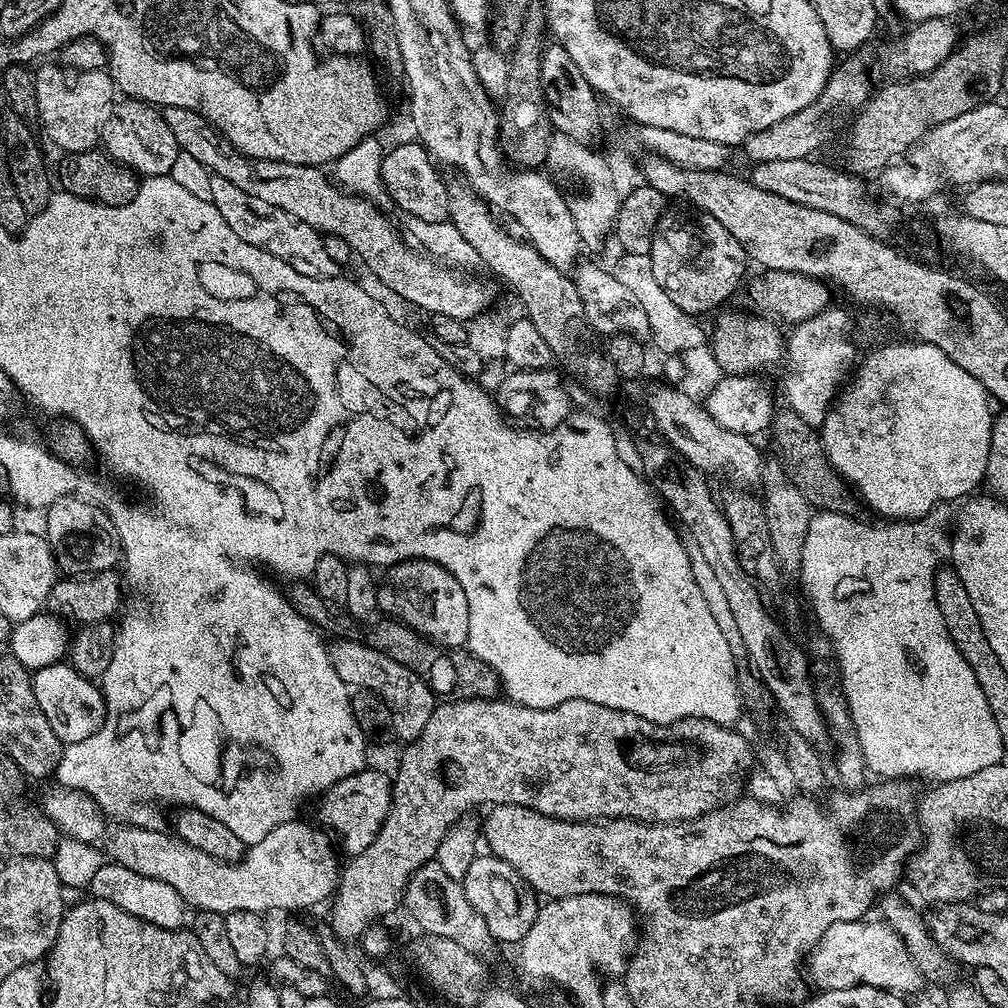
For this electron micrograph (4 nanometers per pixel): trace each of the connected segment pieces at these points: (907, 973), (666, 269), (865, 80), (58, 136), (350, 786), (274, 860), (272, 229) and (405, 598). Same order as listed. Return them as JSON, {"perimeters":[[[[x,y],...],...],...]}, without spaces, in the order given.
{"perimeters":[[[[872,919],[834,925],[807,953],[806,972],[812,975],[817,989],[829,992],[846,990],[846,986],[869,984],[886,988],[889,992],[909,994],[922,983],[920,968],[899,934],[888,923]]],[[[704,216],[704,224],[695,224],[692,220],[684,220],[681,224],[672,224],[669,228],[661,227],[652,237],[652,251],[654,278],[658,285],[674,300],[676,306],[689,314],[708,312],[719,304],[724,304],[745,283],[744,271],[750,265],[750,257],[743,246],[726,230],[726,226],[717,224],[712,216]]],[[[870,44],[849,53],[841,65],[839,63],[833,67],[822,94],[814,102],[804,106],[801,111],[788,115],[782,122],[748,136],[743,142],[742,151],[750,163],[807,159],[814,154],[812,152],[834,139],[840,130],[842,132],[847,127],[850,117],[859,112],[872,98],[874,87],[872,88],[872,72],[868,68],[877,58],[877,49]]],[[[56,62],[43,64],[34,72],[38,124],[44,127],[45,134],[61,148],[61,153],[85,152],[97,147],[108,127],[108,120],[114,111],[114,101],[118,96],[111,75],[107,71],[73,72],[65,70]]],[[[366,766],[361,772],[350,774],[350,778],[343,777],[342,782],[327,788],[318,800],[320,805],[316,808],[315,819],[329,833],[334,834],[339,847],[344,847],[349,857],[357,856],[359,852],[366,850],[366,846],[370,846],[370,842],[374,842],[374,838],[382,830],[384,819],[392,809],[392,780],[389,773],[387,776],[372,767]]],[[[302,820],[274,826],[262,842],[247,845],[243,858],[235,862],[214,858],[171,831],[159,832],[156,828],[139,828],[136,822],[124,822],[108,836],[108,856],[146,878],[169,883],[189,906],[202,912],[296,912],[327,901],[335,893],[342,871],[333,837],[315,823],[303,824]]],[[[221,176],[212,177],[210,190],[212,191],[211,201],[218,210],[218,214],[226,218],[226,226],[230,226],[230,230],[234,230],[234,234],[238,234],[242,242],[250,242],[250,246],[258,246],[282,258],[290,266],[294,266],[298,274],[306,274],[308,279],[327,280],[330,276],[341,275],[341,265],[336,264],[334,258],[330,258],[324,245],[324,236],[310,226],[306,226],[302,218],[294,218],[294,214],[286,214],[286,210],[278,210],[266,202],[252,199],[242,190],[238,190],[234,182],[226,182],[226,178]]],[[[412,559],[391,565],[385,572],[386,578],[377,587],[377,607],[389,617],[396,617],[401,623],[419,632],[433,645],[444,650],[460,650],[468,643],[468,631],[470,630],[470,618],[472,611],[466,598],[466,590],[454,578],[450,570],[446,570],[441,564],[435,564],[433,560]]]]}

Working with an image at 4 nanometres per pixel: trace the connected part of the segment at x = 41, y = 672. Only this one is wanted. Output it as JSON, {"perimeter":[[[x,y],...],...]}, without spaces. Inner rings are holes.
{"perimeter":[[[68,662],[51,664],[45,668],[37,668],[31,673],[34,698],[38,698],[38,706],[42,706],[42,714],[46,714],[46,722],[50,722],[54,734],[64,745],[82,742],[82,738],[90,738],[104,724],[104,716],[108,707],[104,705],[104,694],[99,683],[83,676]]]}

